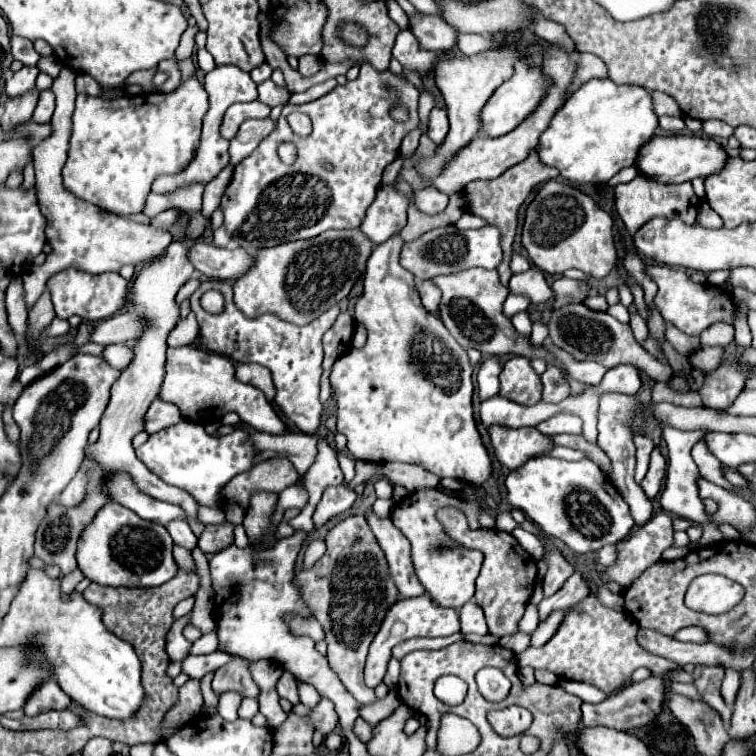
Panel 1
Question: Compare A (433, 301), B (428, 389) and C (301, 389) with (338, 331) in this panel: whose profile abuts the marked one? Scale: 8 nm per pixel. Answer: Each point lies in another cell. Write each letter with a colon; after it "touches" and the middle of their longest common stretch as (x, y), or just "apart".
A: apart
B: touches (330, 370)
C: touches (322, 358)

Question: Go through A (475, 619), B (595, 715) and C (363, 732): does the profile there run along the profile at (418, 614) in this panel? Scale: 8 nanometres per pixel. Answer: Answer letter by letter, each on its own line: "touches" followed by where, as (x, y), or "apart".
A: touches (459, 620)
B: apart
C: apart

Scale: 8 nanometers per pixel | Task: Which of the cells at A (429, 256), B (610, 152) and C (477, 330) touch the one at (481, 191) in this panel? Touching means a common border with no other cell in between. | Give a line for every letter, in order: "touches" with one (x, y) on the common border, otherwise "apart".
A: touches (500, 242)
B: touches (546, 164)
C: touches (499, 279)

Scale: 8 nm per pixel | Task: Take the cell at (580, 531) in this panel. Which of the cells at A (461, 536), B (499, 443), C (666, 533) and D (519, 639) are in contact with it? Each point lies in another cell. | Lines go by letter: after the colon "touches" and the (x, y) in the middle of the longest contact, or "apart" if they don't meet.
A: touches (502, 530)
B: touches (525, 462)
C: touches (627, 535)
D: apart

